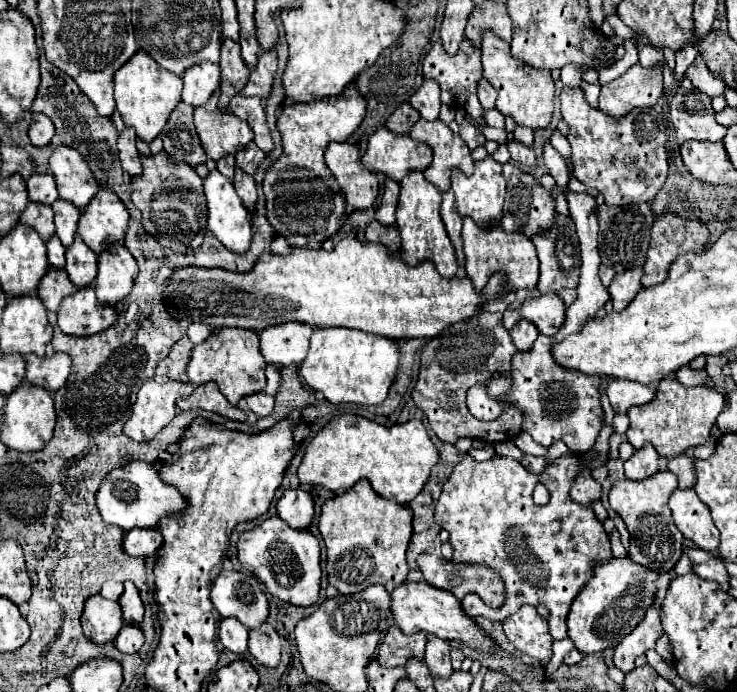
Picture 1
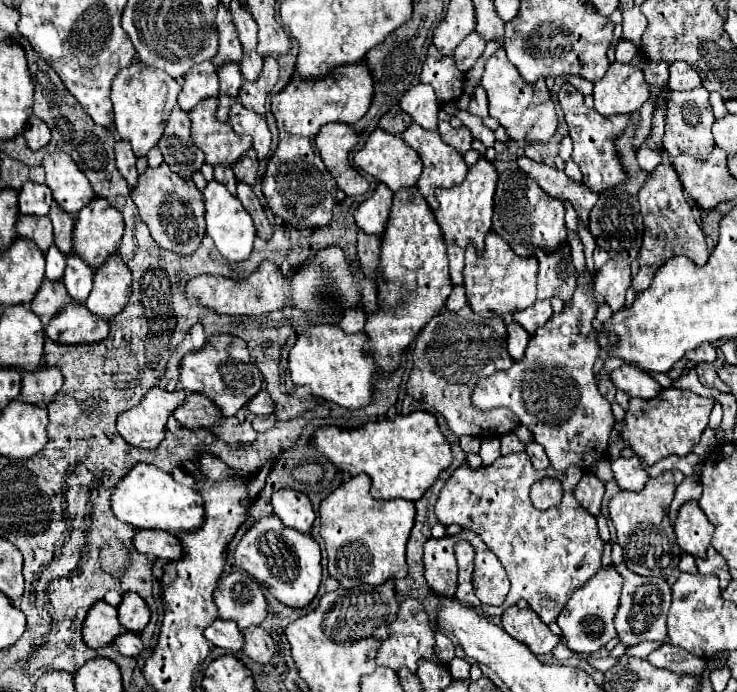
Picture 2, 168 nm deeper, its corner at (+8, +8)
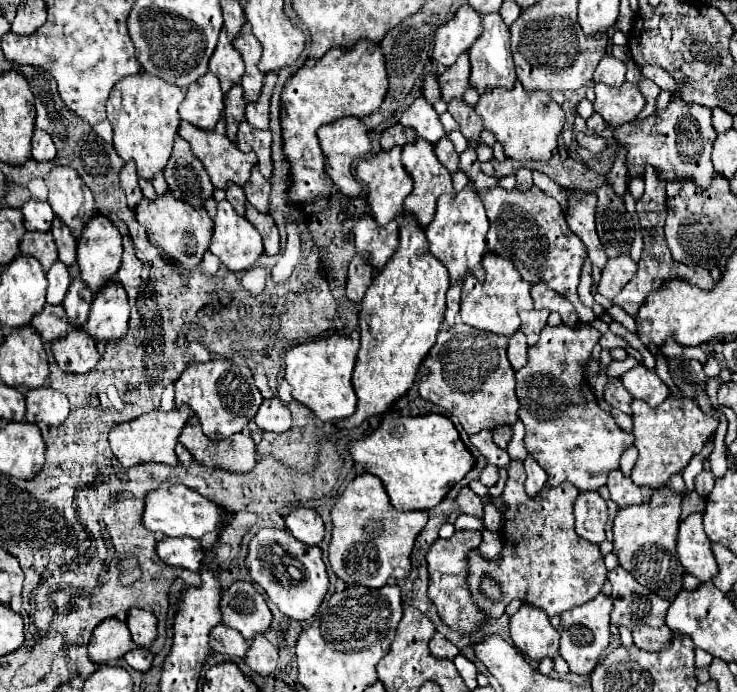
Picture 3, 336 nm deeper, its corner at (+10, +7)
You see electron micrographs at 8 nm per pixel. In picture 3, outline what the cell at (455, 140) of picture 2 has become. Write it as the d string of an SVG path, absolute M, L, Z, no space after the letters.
M441 137L437 143L435 143L435 153L437 157L441 159L441 163L451 171L455 173L459 169L459 153L455 151L453 143L447 139L447 137Z

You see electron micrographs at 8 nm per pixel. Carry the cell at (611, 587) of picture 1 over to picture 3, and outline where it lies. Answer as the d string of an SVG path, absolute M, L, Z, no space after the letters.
M597 595L597 599L591 599L589 603L583 603L581 607L575 607L573 611L565 611L561 615L561 625L559 625L559 635L561 635L561 647L559 653L561 657L569 663L573 673L585 675L591 673L601 657L601 653L609 645L609 613L613 609L613 597L611 595Z

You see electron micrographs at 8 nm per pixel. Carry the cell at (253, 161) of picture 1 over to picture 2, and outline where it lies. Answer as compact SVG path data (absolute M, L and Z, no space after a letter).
M251 148L239 162L235 162L233 172L235 172L235 176L237 176L239 182L253 186L253 184L257 182L257 168L259 168L257 154L255 154L255 150Z

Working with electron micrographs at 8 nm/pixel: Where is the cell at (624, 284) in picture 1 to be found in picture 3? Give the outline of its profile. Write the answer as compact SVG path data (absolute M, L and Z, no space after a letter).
M629 255L609 259L605 269L601 271L601 281L599 281L599 287L597 287L599 295L603 295L607 299L615 299L617 293L633 277L635 271L637 271L637 263Z

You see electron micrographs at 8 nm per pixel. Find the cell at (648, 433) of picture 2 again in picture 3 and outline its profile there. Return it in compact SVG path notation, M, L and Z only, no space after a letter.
M667 397L659 407L651 409L641 399L635 399L631 403L633 409L633 435L635 435L635 447L639 449L637 465L631 473L631 479L637 485L649 485L651 489L657 489L667 483L667 479L675 473L681 473L689 459L697 455L705 441L715 433L719 421L707 413L701 411L701 407L691 399L675 399Z

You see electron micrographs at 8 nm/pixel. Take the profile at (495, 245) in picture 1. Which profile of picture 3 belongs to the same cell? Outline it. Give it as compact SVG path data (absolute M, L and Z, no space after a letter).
M485 253L483 267L487 271L487 277L483 283L479 283L475 275L465 275L465 283L461 291L463 323L509 337L519 329L519 311L533 309L533 299L529 295L531 285L525 283L525 279L521 279L521 273L513 267L513 263L509 263L507 259L501 259L499 255Z

